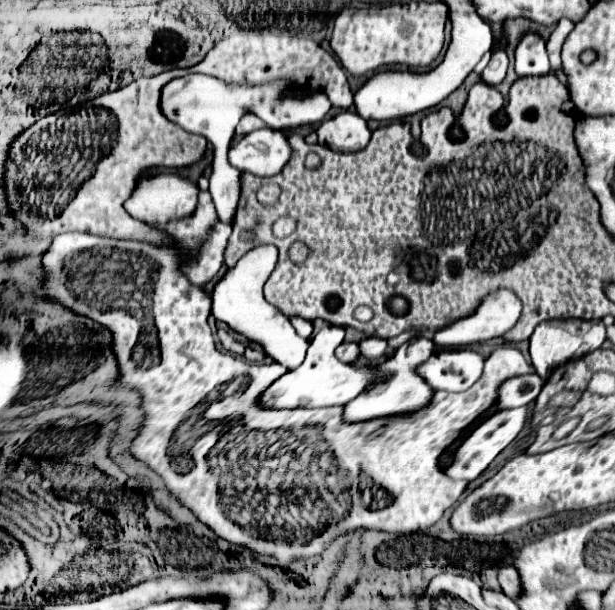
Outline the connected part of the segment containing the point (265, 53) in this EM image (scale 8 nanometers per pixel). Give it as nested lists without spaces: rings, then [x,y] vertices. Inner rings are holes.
[[[268,27],[240,30],[220,41],[190,73],[206,73],[231,83],[260,84],[274,79],[294,79],[298,87],[308,91],[324,91],[334,107],[352,107],[352,91],[346,79],[346,71],[338,67],[338,61],[322,49],[310,35],[296,35],[287,29]]]

